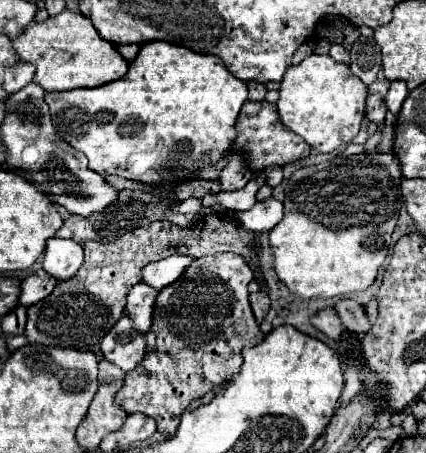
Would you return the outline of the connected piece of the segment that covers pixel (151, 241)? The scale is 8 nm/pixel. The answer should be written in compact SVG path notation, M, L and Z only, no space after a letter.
M226 212L218 216L204 216L192 228L180 228L164 220L134 228L108 244L88 240L84 244L86 258L78 274L72 280L58 282L52 294L28 308L26 338L30 344L60 344L78 350L90 350L92 346L100 344L102 336L106 336L106 332L122 316L126 294L134 284L140 282L140 270L146 264L162 260L170 254L188 254L192 258L202 258L206 254L218 252L236 252L244 256L246 262L250 262L252 240L254 236L246 230L242 232L242 228Z

